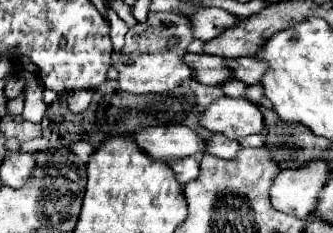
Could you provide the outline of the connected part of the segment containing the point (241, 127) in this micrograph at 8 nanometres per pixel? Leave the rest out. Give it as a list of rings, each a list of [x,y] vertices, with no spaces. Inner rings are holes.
[[[231,96],[217,98],[203,112],[201,124],[229,138],[243,138],[263,132],[263,116],[259,108],[245,98],[231,98]]]

